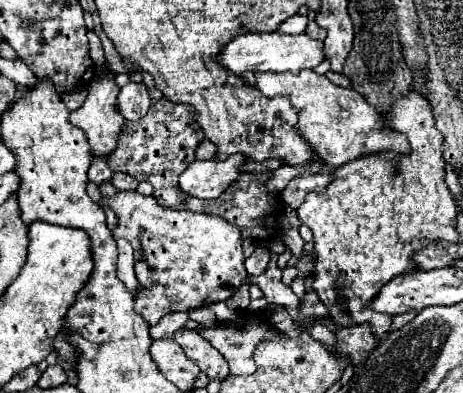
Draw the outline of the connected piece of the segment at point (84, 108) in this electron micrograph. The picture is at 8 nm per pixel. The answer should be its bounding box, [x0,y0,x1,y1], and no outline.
[68,70,124,158]

